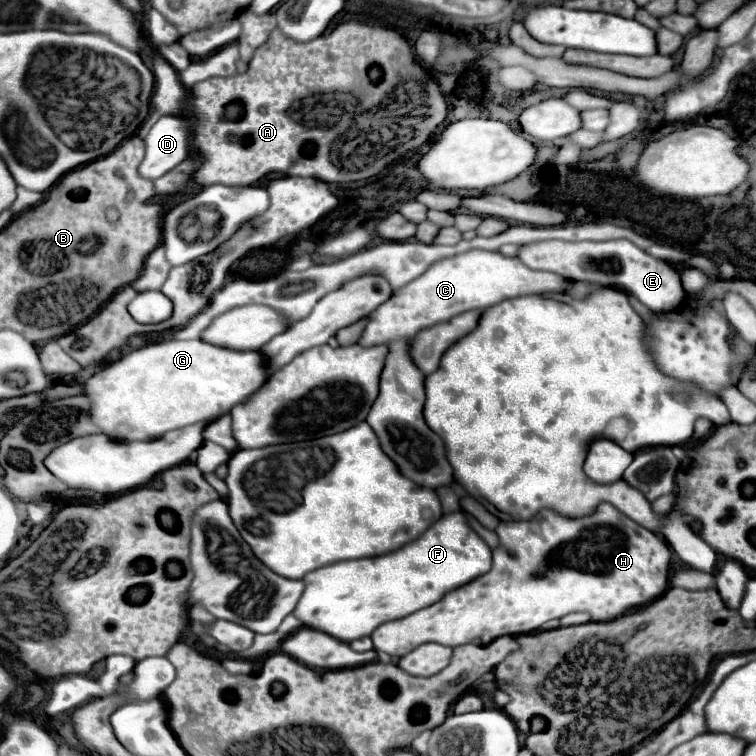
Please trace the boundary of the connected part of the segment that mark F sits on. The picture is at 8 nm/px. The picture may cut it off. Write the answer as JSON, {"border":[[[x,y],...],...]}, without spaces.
{"border":[[[454,512],[440,518],[436,524],[432,524],[418,540],[408,542],[406,546],[394,552],[374,556],[374,558],[342,560],[306,574],[304,576],[306,588],[292,614],[296,614],[296,618],[300,618],[300,622],[308,628],[324,630],[324,634],[332,634],[342,642],[352,642],[356,638],[370,636],[384,622],[398,620],[420,608],[426,608],[428,604],[434,604],[446,592],[458,586],[464,586],[476,576],[482,576],[484,572],[488,572],[490,566],[492,566],[490,546],[466,524],[462,512]]]}

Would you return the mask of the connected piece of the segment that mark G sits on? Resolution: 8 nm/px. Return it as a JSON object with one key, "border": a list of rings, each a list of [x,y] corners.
{"border":[[[166,340],[148,344],[132,350],[116,362],[100,366],[100,370],[82,384],[84,396],[90,400],[90,408],[86,412],[92,422],[96,422],[100,432],[112,436],[114,440],[134,442],[160,438],[168,430],[228,414],[234,404],[246,400],[264,384],[266,376],[260,368],[260,354],[256,352],[236,352],[206,344],[202,340]]]}

